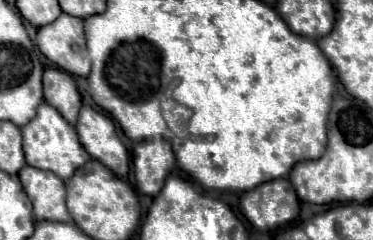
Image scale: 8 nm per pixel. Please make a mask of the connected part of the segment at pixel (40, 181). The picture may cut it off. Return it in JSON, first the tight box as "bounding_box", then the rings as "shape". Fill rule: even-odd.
{"bounding_box":[18,165,72,223],"shape":[[[26,165],[22,167],[18,177],[24,187],[24,193],[34,207],[34,219],[64,223],[72,221],[66,209],[66,187],[58,175]]]}

